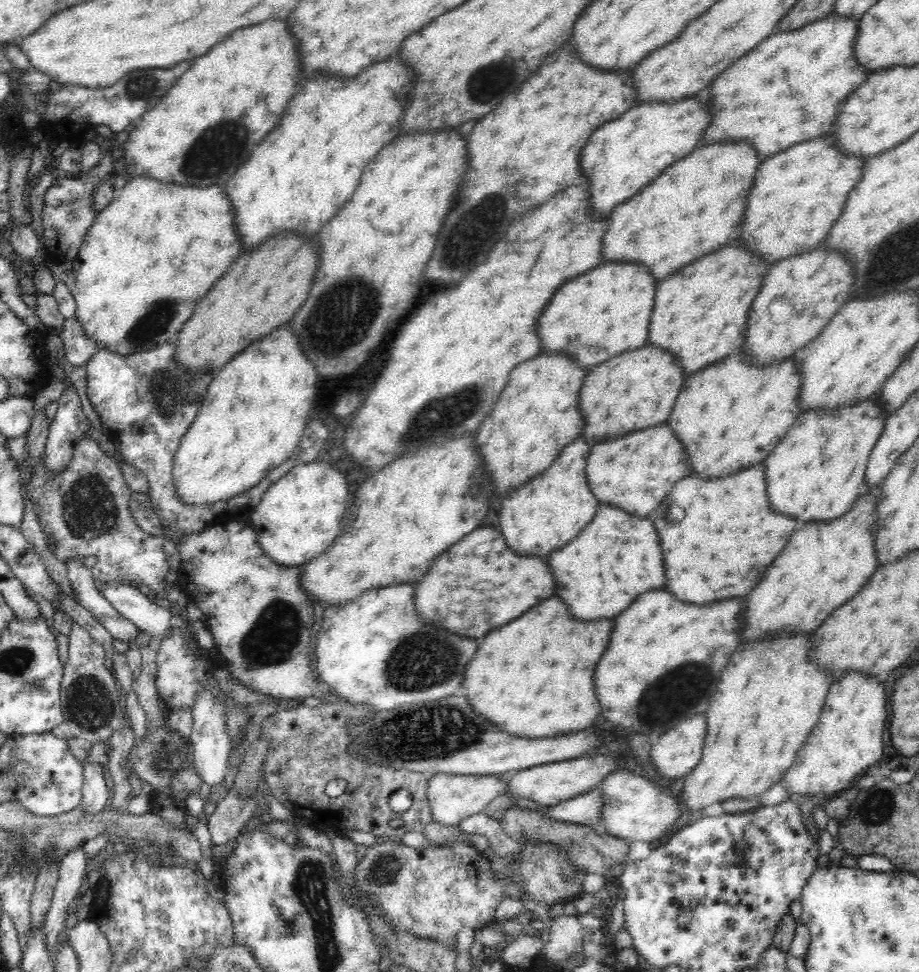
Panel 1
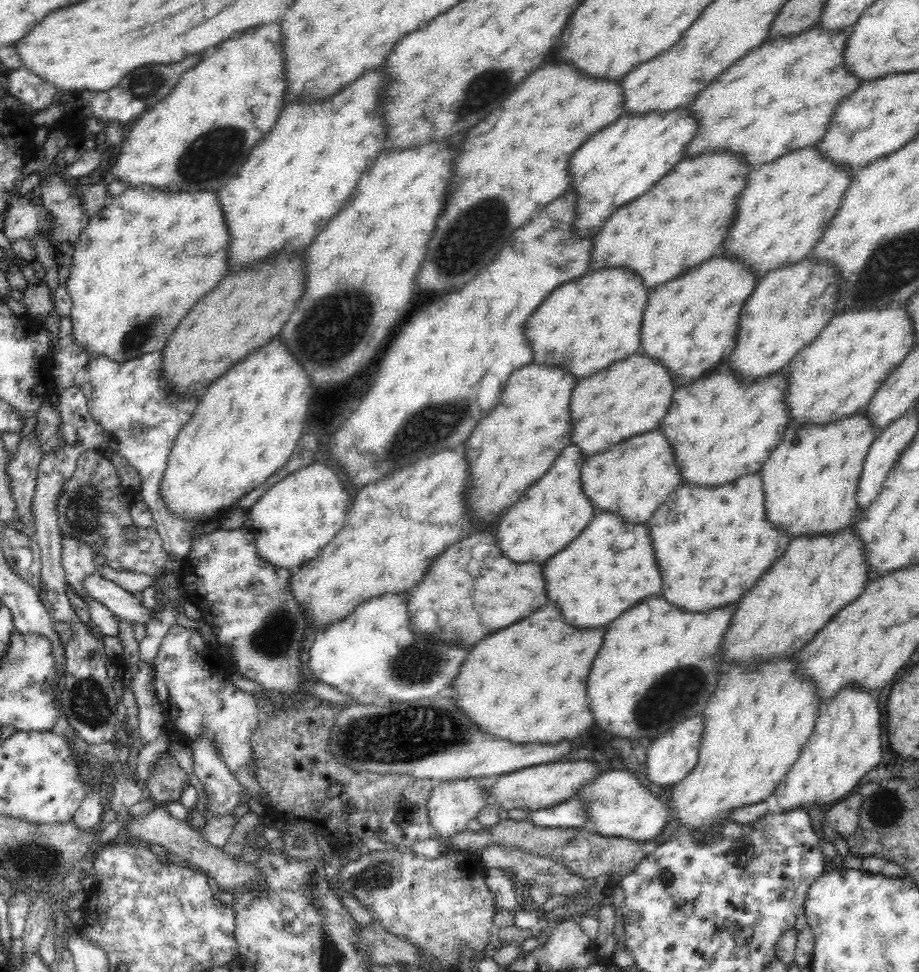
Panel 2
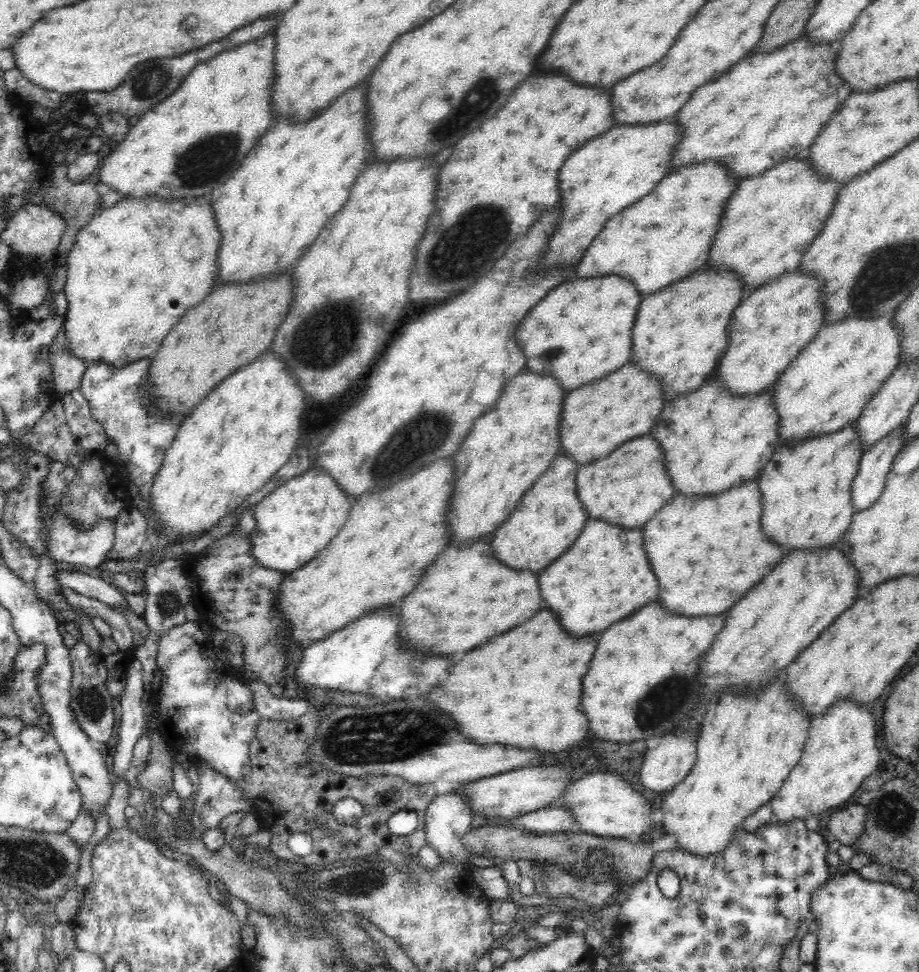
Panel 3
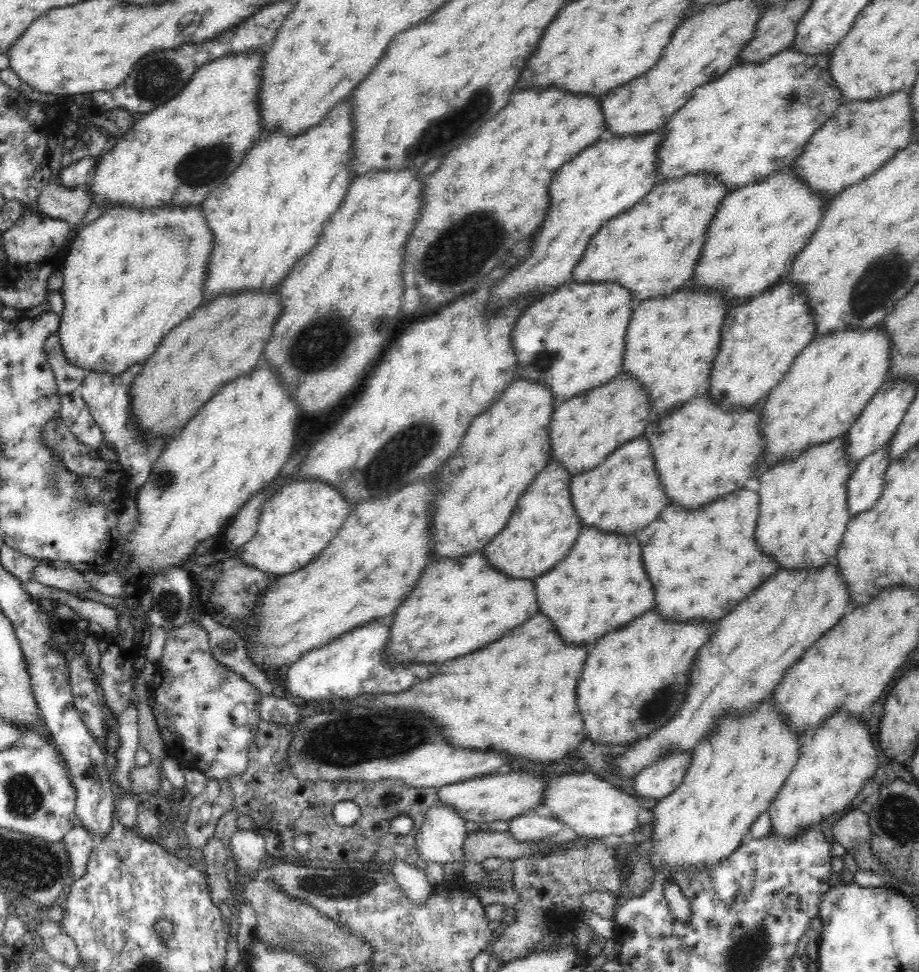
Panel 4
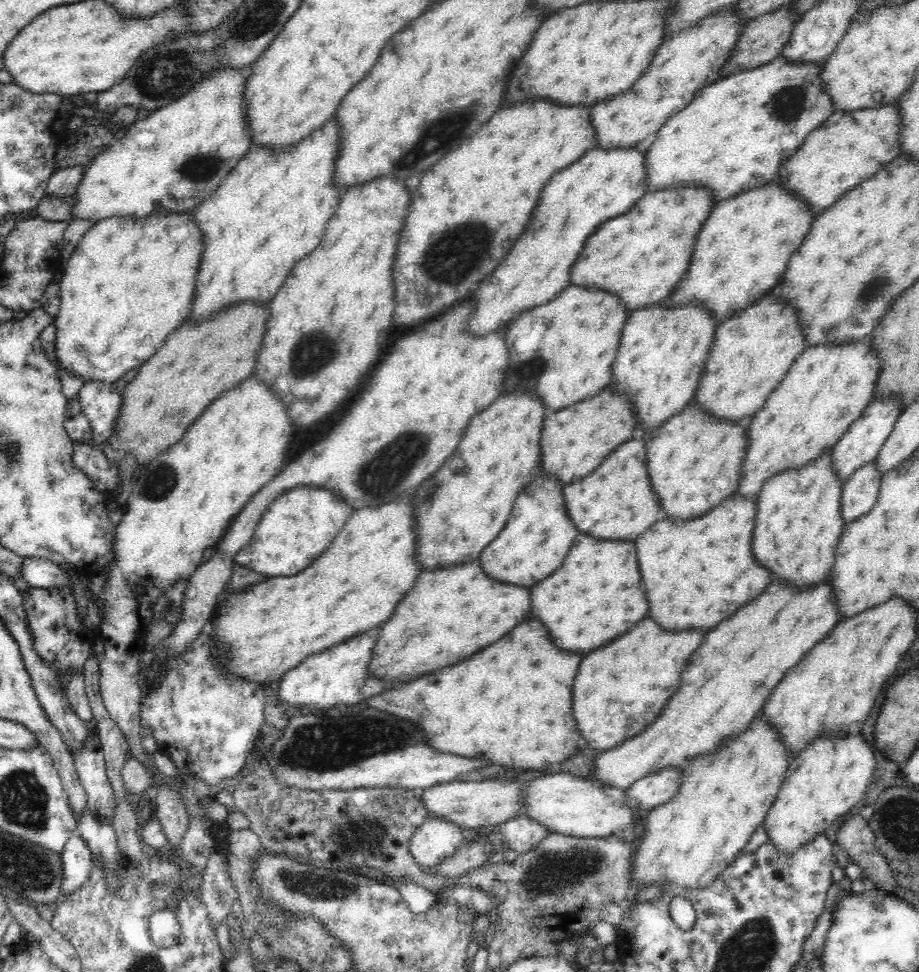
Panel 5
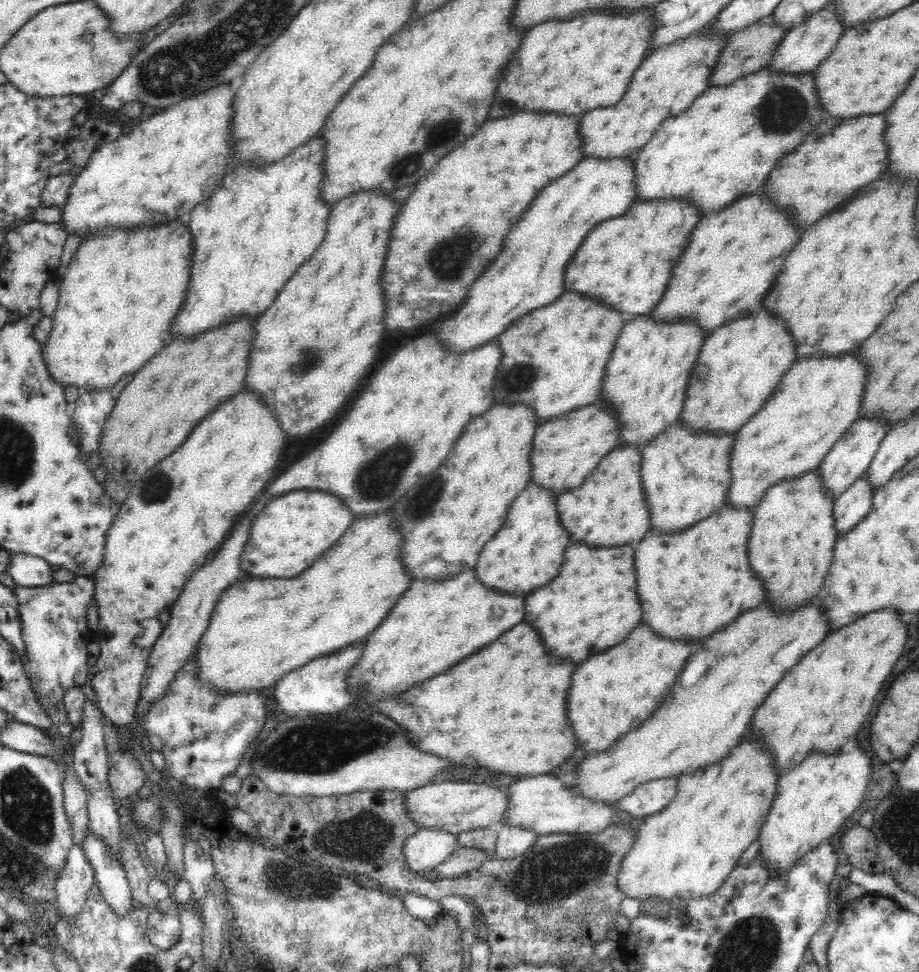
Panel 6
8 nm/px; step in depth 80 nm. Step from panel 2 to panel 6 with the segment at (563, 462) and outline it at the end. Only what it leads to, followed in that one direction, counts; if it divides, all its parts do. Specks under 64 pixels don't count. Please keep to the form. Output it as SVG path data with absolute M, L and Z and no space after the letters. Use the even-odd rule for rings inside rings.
M538 485L527 488L510 505L504 526L484 545L476 564L476 578L486 588L508 594L530 594L558 576L562 556L570 544L556 516L556 498Z

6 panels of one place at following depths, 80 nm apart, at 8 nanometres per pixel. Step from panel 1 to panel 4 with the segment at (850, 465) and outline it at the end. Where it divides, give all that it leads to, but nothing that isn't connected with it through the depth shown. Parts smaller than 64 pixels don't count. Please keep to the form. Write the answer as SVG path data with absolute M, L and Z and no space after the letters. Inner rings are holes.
M844 436L809 448L803 455L777 464L764 471L755 480L759 495L760 516L756 526L756 544L764 554L770 554L782 569L819 569L835 563L840 541L844 536L848 515L847 485L853 469L844 459Z

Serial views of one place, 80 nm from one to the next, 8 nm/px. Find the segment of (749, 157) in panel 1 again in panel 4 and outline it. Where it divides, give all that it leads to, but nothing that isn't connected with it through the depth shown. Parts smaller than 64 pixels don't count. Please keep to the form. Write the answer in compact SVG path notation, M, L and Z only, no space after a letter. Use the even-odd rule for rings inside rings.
M708 173L656 184L630 210L611 218L592 235L580 264L574 266L574 280L616 282L630 290L634 300L670 296L692 279L704 232L726 194L726 187Z

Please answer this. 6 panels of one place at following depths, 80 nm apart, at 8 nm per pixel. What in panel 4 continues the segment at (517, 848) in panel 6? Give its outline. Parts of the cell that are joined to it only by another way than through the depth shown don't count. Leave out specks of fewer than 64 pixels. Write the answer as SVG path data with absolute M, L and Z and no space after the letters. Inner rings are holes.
M532 812L522 814L507 821L507 832L515 842L538 844L564 828L564 823L550 817L537 816Z

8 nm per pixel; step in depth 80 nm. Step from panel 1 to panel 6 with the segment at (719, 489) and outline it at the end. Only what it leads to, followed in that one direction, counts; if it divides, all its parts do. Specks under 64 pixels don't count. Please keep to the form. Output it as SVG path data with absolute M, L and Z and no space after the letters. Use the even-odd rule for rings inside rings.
M726 502L723 504L716 514L680 534L646 534L636 550L636 594L642 604L642 622L652 626L652 630L664 638L692 638L700 644L710 634L734 622L734 616L758 608L764 600L764 588L760 584L760 578L754 576L746 560L746 540L752 528L752 514L744 512L744 509L730 508ZM734 560L738 562L738 570L732 570Z

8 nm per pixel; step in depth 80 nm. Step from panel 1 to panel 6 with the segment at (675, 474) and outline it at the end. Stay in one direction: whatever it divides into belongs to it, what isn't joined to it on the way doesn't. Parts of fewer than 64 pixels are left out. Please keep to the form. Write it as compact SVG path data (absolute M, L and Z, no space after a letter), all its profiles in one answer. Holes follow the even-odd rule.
M630 445L618 446L612 449L596 468L584 479L580 488L562 494L556 500L556 508L560 514L560 527L566 528L570 540L582 540L592 548L606 546L626 546L630 542L638 542L648 532L648 505L644 499L643 486L640 483L640 451Z

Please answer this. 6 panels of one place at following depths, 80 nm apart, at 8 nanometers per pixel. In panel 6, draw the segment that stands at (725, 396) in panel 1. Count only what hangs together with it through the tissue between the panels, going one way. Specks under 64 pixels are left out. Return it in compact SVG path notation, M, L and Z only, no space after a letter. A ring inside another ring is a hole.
M679 420L640 451L640 483L648 505L648 530L652 526L652 532L658 534L678 532L698 524L700 520L708 518L722 506L729 490L728 452L732 448L732 440L734 435L714 435L714 433L694 435L688 429L684 429Z

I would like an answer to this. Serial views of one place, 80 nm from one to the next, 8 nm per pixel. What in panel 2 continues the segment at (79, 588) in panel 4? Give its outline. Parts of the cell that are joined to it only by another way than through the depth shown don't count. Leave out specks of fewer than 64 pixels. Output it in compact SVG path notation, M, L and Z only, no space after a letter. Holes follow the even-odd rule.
M96 572L83 578L84 591L92 599L102 603L108 610L128 623L146 624L154 613L138 602L129 591L100 577Z

